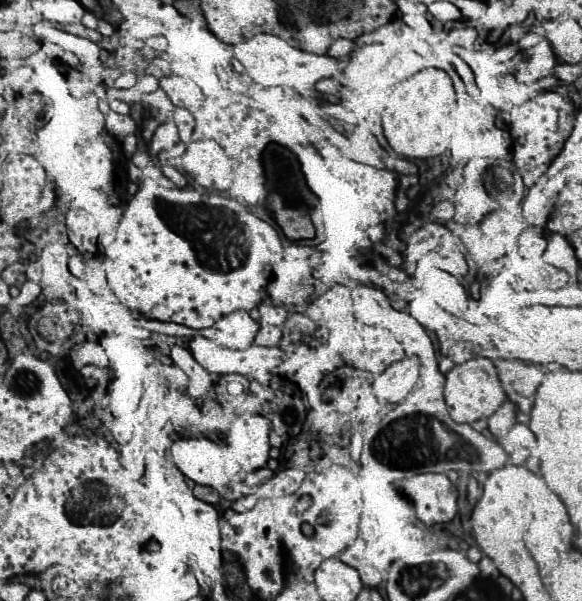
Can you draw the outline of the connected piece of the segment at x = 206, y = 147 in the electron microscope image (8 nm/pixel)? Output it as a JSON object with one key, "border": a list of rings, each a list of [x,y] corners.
{"border":[[[198,140],[188,144],[184,156],[180,156],[180,166],[200,186],[210,190],[224,192],[232,182],[228,158],[222,146],[214,140]]]}

